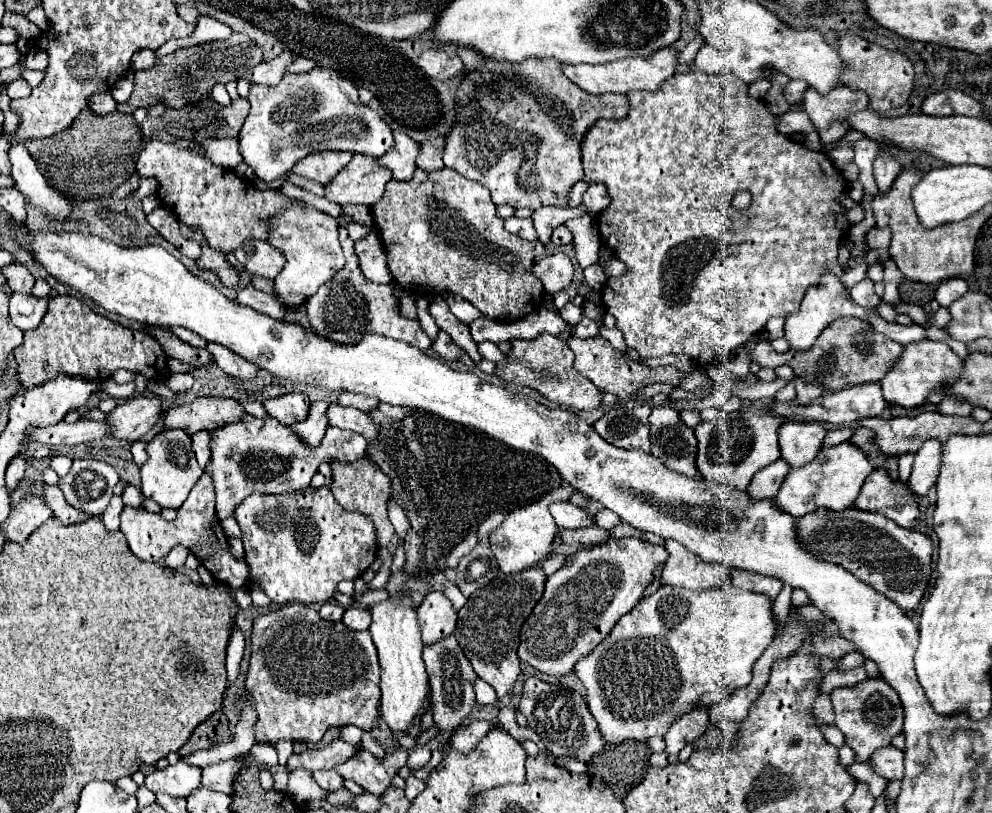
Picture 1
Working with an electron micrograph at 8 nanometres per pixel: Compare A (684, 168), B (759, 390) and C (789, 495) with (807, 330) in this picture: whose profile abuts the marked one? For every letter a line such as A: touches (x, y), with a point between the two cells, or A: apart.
A: touches (810, 288)
B: apart
C: apart

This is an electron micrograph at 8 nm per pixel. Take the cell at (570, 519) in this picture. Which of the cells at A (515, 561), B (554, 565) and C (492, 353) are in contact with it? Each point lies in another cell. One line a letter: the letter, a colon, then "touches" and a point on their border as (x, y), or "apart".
A: touches (551, 512)
B: apart
C: apart

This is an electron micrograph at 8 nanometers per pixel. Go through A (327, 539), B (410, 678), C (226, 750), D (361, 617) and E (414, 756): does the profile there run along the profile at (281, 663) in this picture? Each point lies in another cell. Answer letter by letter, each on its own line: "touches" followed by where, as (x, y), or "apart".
A: touches (297, 603)
B: touches (378, 663)
C: touches (255, 721)
D: touches (353, 629)
E: apart

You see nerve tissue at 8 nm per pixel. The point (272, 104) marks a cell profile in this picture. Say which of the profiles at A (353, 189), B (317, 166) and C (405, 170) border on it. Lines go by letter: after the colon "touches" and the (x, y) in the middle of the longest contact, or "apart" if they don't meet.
A: touches (367, 154)
B: touches (321, 151)
C: touches (392, 145)

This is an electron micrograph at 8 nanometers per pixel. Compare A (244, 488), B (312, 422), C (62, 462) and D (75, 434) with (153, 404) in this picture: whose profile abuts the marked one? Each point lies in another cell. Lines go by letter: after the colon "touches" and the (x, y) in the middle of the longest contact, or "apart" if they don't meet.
A: apart
B: apart
C: apart
D: touches (109, 426)

